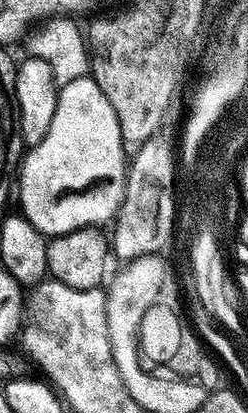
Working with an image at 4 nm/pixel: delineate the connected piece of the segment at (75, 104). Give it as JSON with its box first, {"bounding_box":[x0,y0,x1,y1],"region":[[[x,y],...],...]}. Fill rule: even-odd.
{"bounding_box":[17,74,125,213],"region":[[[90,74],[77,77],[77,81],[69,81],[59,87],[57,97],[57,109],[53,113],[53,121],[49,124],[49,133],[38,143],[36,147],[30,148],[21,160],[19,171],[19,189],[17,199],[31,199],[31,201],[17,201],[18,206],[29,207],[31,213],[37,203],[49,203],[49,187],[51,191],[59,191],[61,187],[77,187],[83,185],[99,175],[117,173],[120,169],[119,155],[125,151],[125,145],[120,137],[119,126],[113,107],[109,105],[109,99],[97,85]]]}

